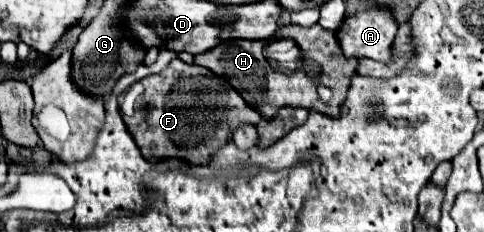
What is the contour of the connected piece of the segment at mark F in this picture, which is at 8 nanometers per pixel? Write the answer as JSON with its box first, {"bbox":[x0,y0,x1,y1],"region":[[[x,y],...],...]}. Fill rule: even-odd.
{"bbox":[124,57,262,163],"region":[[[178,57],[172,59],[162,73],[148,75],[140,83],[144,91],[136,99],[134,117],[124,117],[124,123],[148,159],[178,157],[190,163],[204,163],[218,147],[230,141],[236,125],[258,125],[262,119],[224,77],[210,69],[188,65]]]}

